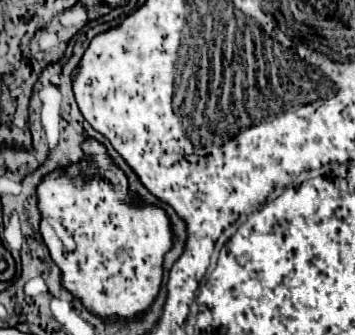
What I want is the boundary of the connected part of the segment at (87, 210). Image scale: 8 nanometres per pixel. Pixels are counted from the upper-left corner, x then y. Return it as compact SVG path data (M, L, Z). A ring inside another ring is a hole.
M87 139L83 143L83 151L85 151L85 159L81 163L71 165L67 171L51 173L37 187L39 209L43 213L39 229L45 245L51 251L53 261L63 271L63 287L71 291L73 297L81 299L83 305L95 315L101 317L119 315L123 319L131 319L139 313L145 313L159 293L161 277L163 277L163 269L161 269L163 255L171 249L173 233L167 215L159 207L153 205L137 207L133 203L133 197L129 195L127 189L127 177L107 157L105 147L101 143L97 143L95 139ZM53 225L67 225L67 235L75 243L73 251L65 253L59 233L53 229Z

